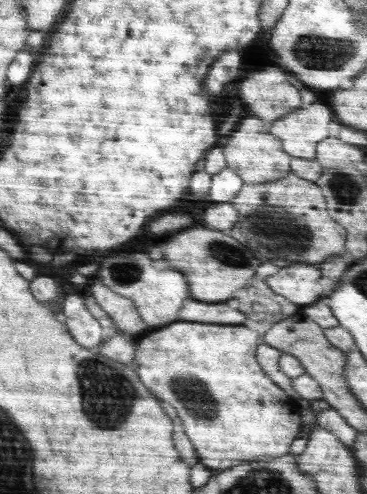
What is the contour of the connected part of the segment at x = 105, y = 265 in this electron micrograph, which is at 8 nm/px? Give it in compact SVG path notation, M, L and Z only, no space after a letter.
M121 253L109 257L101 263L99 276L109 290L131 299L139 309L139 315L144 321L151 323L151 327L175 321L179 309L183 307L183 301L189 297L189 285L185 283L185 277L174 268L153 261L145 253Z

